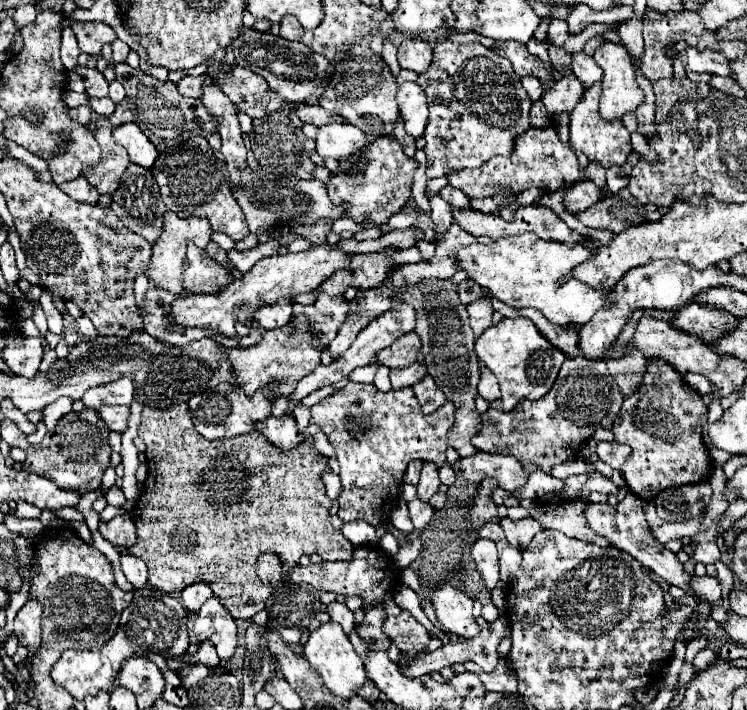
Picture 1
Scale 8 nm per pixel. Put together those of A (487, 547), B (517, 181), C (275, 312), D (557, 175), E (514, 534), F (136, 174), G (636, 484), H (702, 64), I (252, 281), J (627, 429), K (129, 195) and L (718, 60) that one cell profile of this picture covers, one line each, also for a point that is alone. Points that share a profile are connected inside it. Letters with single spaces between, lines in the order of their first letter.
A
B D
C
E
F K
G J
H L
I

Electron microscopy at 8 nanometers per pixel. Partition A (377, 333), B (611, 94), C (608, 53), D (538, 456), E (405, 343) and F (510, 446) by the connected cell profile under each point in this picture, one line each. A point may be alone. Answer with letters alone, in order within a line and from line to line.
A
B C
D F
E

